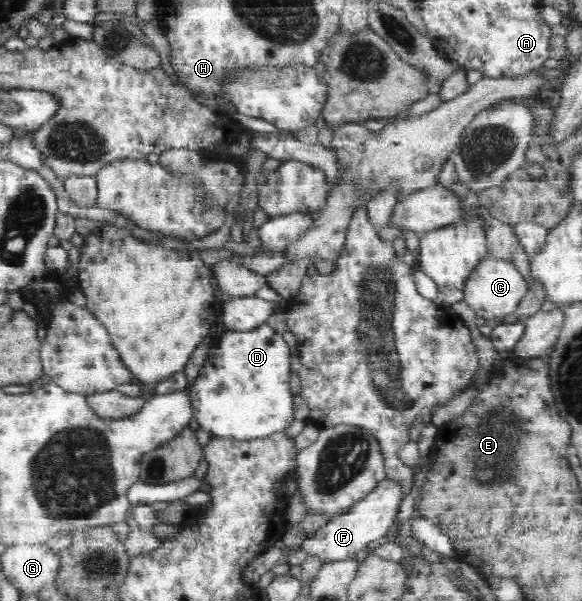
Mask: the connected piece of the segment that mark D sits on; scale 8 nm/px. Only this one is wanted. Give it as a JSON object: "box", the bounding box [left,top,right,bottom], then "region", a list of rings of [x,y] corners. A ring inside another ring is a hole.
{"box":[191,324,294,441],"region":[[[264,324],[251,331],[227,331],[218,347],[210,349],[199,376],[191,387],[193,417],[212,437],[246,441],[284,431],[294,417],[294,395],[290,391],[290,349],[280,334]]]}

